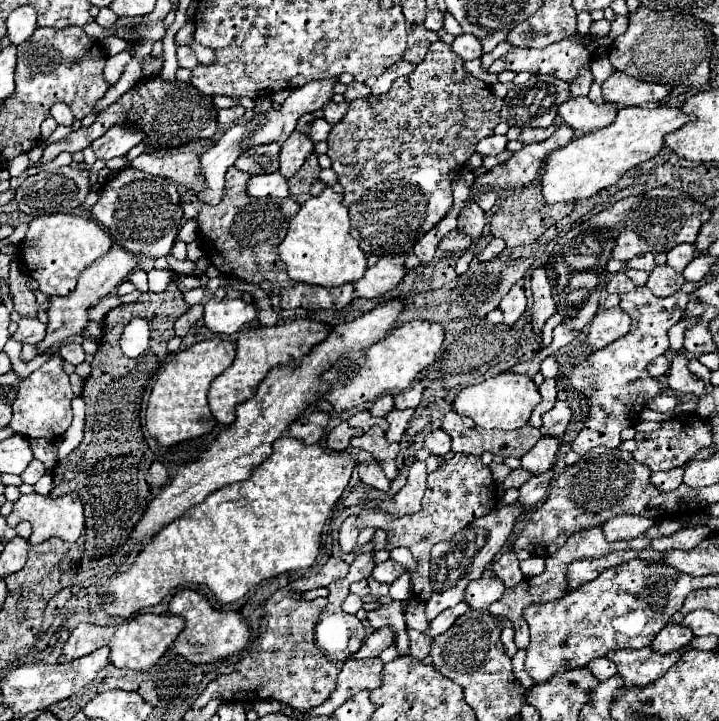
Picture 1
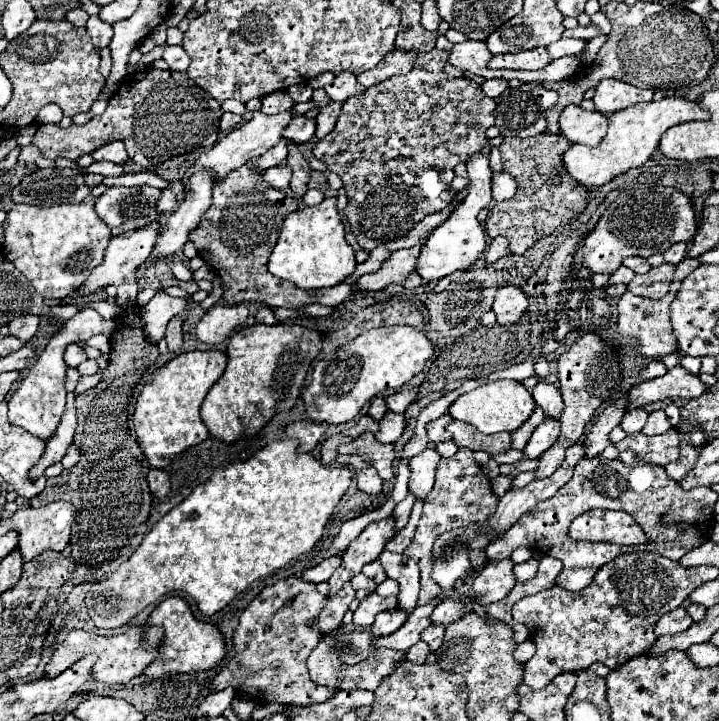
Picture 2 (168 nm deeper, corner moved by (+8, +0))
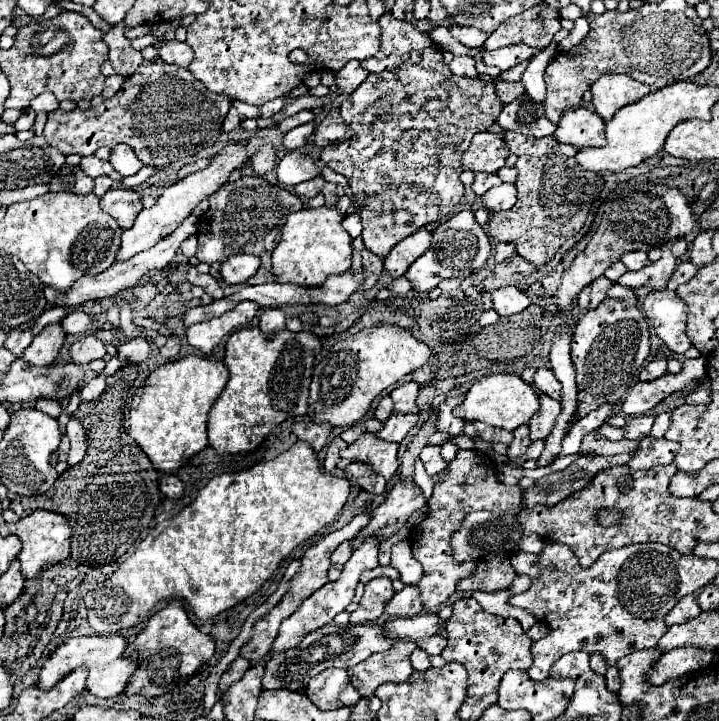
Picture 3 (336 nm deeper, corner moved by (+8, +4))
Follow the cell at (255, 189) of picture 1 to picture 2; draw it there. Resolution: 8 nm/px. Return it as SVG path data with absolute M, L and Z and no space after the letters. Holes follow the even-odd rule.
M282 162L282 164L278 164L278 166L274 166L274 168L266 170L266 172L262 172L262 178L266 182L270 182L270 186L274 186L278 190L286 190L288 184L290 184L290 178L292 178L292 170L290 170L288 162Z

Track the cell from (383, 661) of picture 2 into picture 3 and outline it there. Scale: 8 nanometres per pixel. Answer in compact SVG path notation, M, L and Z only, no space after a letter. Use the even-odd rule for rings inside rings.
M416 642L394 644L390 650L372 654L362 664L348 668L352 686L360 692L360 696L372 696L384 682L404 682L412 674L410 654L414 648Z

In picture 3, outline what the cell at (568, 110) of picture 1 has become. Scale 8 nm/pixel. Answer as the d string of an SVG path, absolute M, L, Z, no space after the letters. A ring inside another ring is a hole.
M586 108L564 110L554 132L554 138L558 142L572 144L574 148L604 146L606 144L604 120L596 112L590 112Z

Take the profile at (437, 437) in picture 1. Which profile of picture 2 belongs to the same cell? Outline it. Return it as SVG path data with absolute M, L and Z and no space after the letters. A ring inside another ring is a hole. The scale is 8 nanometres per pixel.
M444 414L444 416L440 416L438 420L434 420L434 422L430 422L428 426L426 426L426 430L428 430L428 440L432 440L432 442L444 442L444 440L450 440L452 436L450 436L450 432L446 432L446 426L452 422L452 416L450 414Z

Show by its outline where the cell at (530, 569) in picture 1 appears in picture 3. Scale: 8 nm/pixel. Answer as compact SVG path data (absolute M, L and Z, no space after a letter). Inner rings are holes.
M520 552L516 556L512 556L512 566L516 570L516 574L526 574L530 576L532 580L536 580L540 568L538 568L538 558L536 554L528 554L528 552Z

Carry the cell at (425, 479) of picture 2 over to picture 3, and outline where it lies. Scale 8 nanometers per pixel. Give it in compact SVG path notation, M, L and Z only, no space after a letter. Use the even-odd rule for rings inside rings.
M424 446L424 450L420 452L420 460L424 462L424 468L430 476L446 468L446 462L440 456L440 446Z

